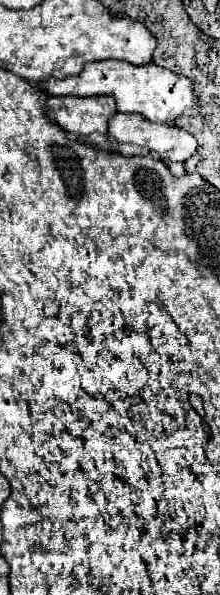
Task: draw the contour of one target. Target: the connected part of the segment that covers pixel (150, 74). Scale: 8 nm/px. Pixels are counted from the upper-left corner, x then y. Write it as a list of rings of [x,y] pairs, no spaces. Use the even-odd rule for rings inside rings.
[[[102,60],[102,62],[88,62],[80,74],[72,76],[72,78],[64,78],[64,80],[46,80],[38,84],[48,96],[112,96],[116,100],[116,108],[118,112],[124,114],[142,114],[146,120],[150,122],[158,122],[158,124],[174,124],[176,116],[180,116],[184,110],[188,108],[196,108],[198,100],[194,96],[194,84],[192,80],[188,80],[186,76],[178,76],[168,68],[160,68],[152,62],[142,64],[142,66],[134,66],[122,60]]]

